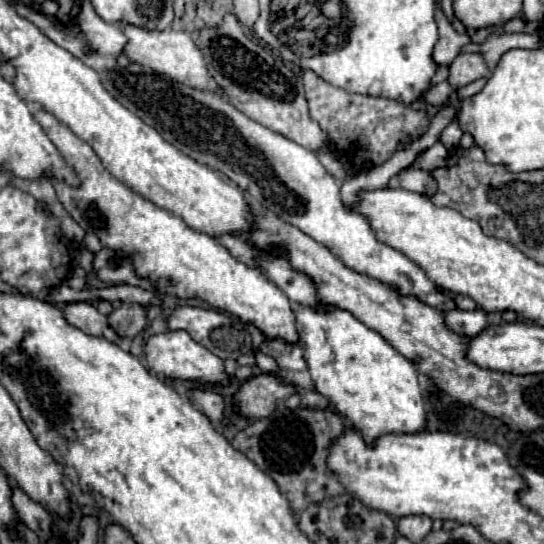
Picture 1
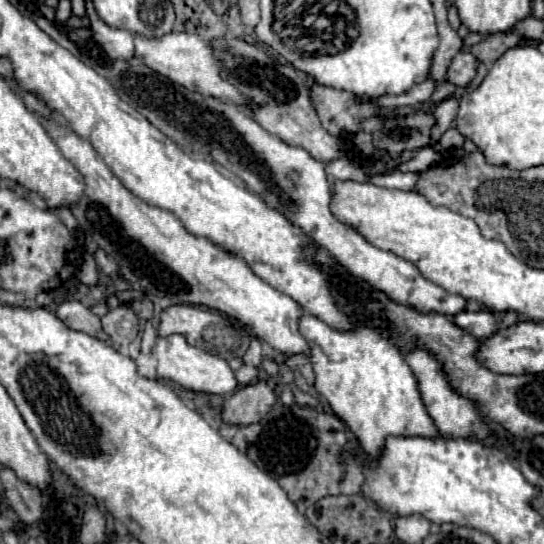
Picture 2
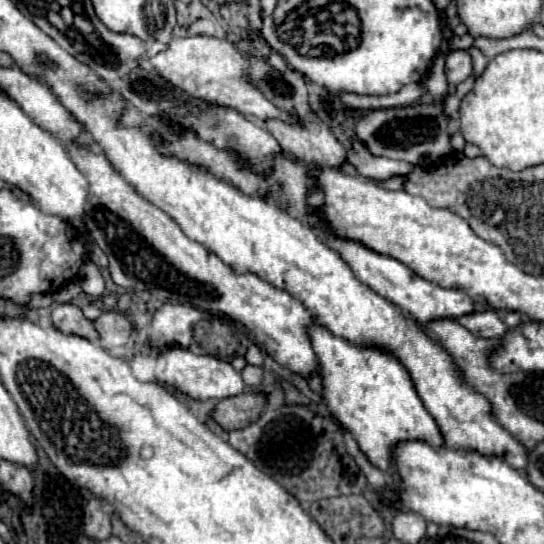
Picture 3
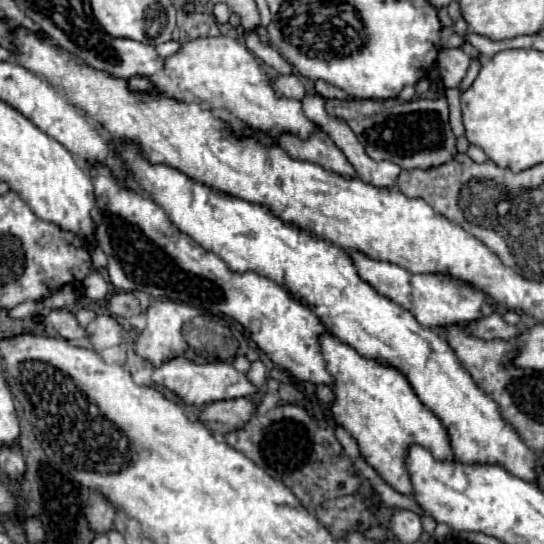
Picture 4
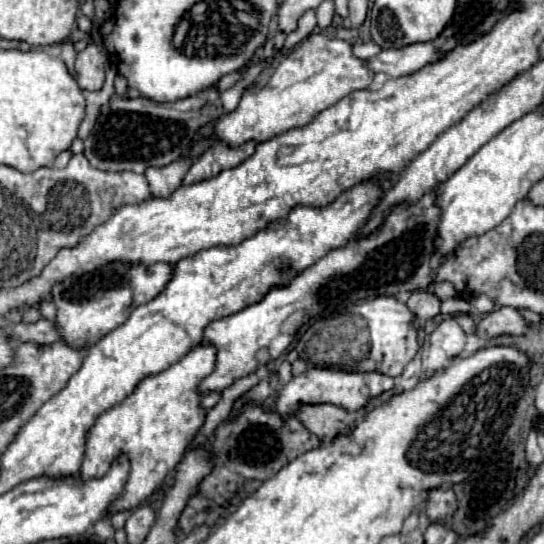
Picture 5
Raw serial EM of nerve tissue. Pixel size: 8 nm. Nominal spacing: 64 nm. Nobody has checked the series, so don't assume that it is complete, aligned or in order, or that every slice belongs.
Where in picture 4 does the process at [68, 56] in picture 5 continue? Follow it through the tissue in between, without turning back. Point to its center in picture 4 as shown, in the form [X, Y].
[473, 72]

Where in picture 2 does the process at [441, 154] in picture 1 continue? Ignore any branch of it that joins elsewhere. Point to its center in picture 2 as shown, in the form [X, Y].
[426, 158]

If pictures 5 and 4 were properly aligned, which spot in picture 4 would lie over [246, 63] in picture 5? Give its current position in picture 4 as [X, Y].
[297, 63]

